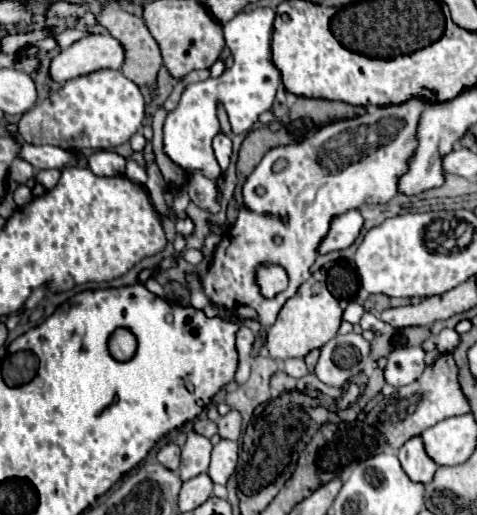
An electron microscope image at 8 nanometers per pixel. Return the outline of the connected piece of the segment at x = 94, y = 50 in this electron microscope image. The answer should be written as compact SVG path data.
M90 34L70 48L62 50L50 64L50 76L56 82L66 82L104 68L120 68L124 64L124 48L106 34Z

